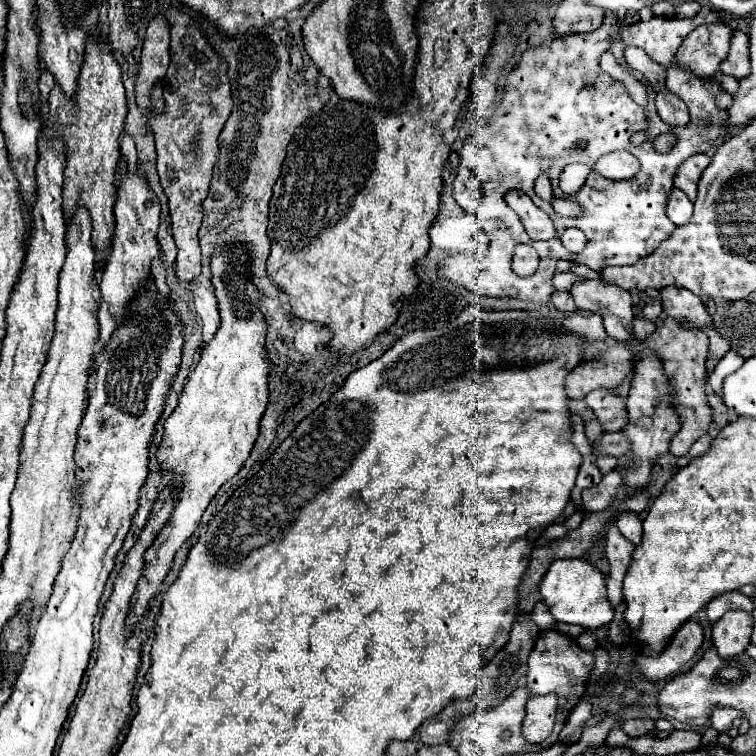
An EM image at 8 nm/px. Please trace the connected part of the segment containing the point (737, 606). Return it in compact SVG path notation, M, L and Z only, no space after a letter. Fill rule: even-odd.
M733 590L733 592L723 592L721 596L713 598L709 604L707 604L707 618L711 624L715 624L725 612L734 610L743 610L746 612L752 612L754 609L754 603L751 602L749 596L743 596L741 592Z

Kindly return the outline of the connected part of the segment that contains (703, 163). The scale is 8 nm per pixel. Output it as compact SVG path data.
M695 154L689 160L685 160L681 164L679 172L675 174L675 188L683 190L689 196L689 200L695 200L695 196L697 196L697 182L699 182L701 172L707 168L709 162L711 162L709 156Z

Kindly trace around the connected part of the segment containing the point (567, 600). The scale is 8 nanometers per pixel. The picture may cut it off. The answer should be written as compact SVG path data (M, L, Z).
M555 560L539 582L539 594L557 622L579 624L583 628L601 628L613 620L613 608L607 600L605 578L585 560Z

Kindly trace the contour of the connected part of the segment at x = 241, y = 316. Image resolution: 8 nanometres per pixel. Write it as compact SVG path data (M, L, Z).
M233 242L227 248L215 248L211 258L211 282L219 302L221 324L213 340L199 350L197 366L187 378L179 404L165 420L165 436L157 458L165 470L175 474L173 482L181 484L179 498L167 526L157 534L153 546L145 554L145 570L137 582L131 612L127 616L129 628L143 618L149 600L159 592L173 564L175 552L191 538L217 490L241 470L259 434L259 420L267 408L269 396L267 376L273 364L265 348L267 320L259 310L263 292L249 280L249 264L249 248L241 242Z

